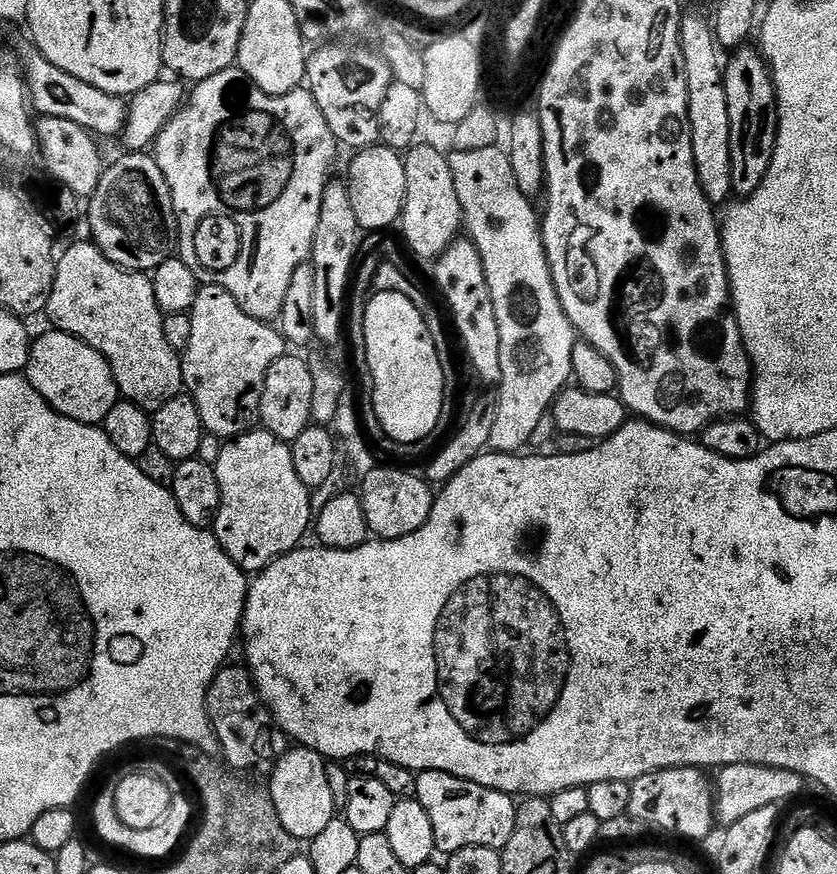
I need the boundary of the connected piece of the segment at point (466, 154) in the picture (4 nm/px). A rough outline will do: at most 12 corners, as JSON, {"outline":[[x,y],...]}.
{"outline":[[500,146],[447,157],[482,254],[520,454],[573,379],[537,209]]}

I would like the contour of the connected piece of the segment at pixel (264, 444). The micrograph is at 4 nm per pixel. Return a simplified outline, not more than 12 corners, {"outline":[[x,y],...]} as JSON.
{"outline":[[227,441],[214,531],[245,574],[301,547],[312,492],[289,441]]}

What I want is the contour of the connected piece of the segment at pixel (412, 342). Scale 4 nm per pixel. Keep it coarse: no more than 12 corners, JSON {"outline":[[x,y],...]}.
{"outline":[[404,294],[364,305],[372,409],[396,446],[442,424],[444,371]]}

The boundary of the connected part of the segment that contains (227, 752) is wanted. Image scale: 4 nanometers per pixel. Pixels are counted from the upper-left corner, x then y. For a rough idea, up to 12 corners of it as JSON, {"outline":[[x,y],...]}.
{"outline":[[247,667],[210,682],[208,717],[229,769],[271,773],[289,751]]}

